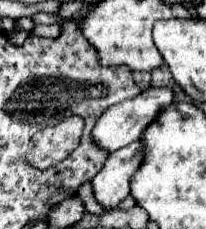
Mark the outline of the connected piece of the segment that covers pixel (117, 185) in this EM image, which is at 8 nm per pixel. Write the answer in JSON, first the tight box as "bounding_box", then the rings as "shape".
{"bounding_box":[93,141,141,209],"shape":[[[135,141],[107,157],[103,169],[97,173],[93,181],[95,199],[99,201],[99,205],[103,205],[105,209],[115,209],[129,195],[129,179],[141,165],[141,151],[141,141]]]}

